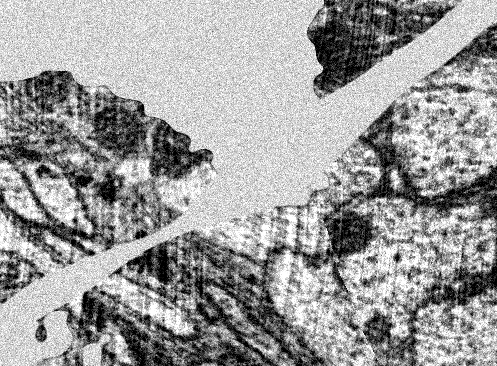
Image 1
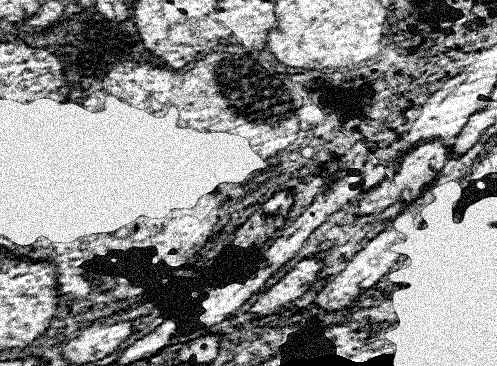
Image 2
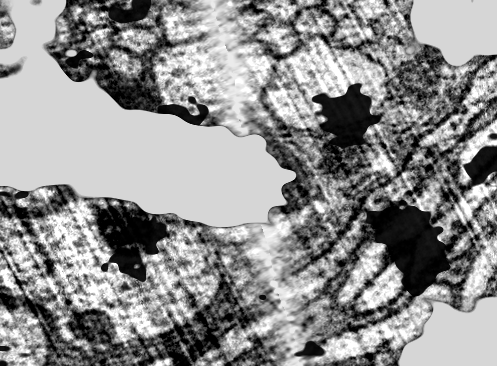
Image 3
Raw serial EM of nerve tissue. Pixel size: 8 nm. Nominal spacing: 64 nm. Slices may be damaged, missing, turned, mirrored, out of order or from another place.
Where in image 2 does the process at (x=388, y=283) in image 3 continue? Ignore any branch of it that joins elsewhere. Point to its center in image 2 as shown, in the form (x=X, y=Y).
(x=416, y=168)

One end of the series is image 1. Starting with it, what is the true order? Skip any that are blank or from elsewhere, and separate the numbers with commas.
1, 2, 3

